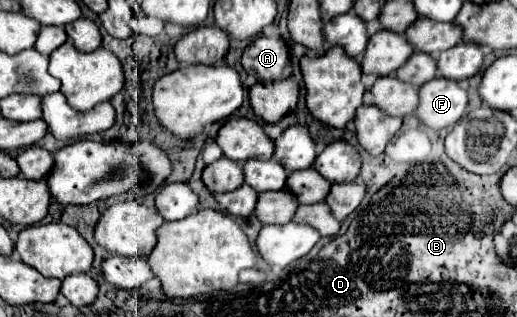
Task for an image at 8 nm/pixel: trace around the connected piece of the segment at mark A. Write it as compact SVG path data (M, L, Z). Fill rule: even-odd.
M256 37L244 49L242 65L258 81L278 81L292 75L290 53L282 37Z

